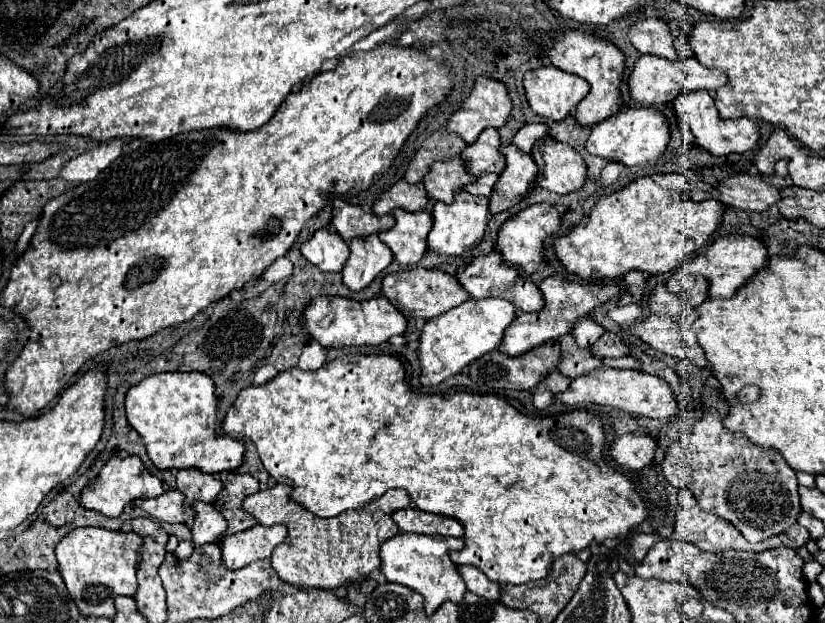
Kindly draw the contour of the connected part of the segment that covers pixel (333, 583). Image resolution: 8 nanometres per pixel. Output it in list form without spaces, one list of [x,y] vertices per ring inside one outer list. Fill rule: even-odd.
[[[283,484],[259,490],[257,494],[245,498],[243,508],[255,516],[259,524],[283,522],[289,528],[285,542],[273,550],[271,564],[285,582],[303,588],[341,588],[379,570],[381,544],[399,532],[399,526],[391,520],[391,516],[393,512],[411,506],[409,494],[405,490],[387,490],[381,498],[359,510],[347,510],[333,518],[319,518],[311,516],[309,510],[295,502],[291,498],[291,490],[291,486]]]

